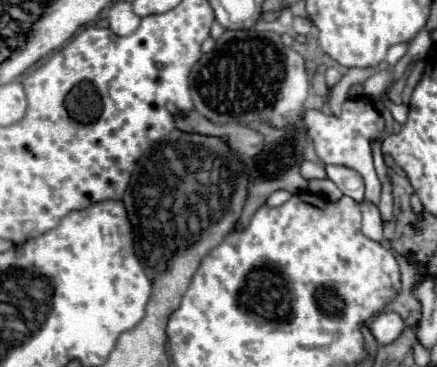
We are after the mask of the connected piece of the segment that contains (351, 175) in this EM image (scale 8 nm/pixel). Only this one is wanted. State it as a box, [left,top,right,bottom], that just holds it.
[327,165,363,187]

